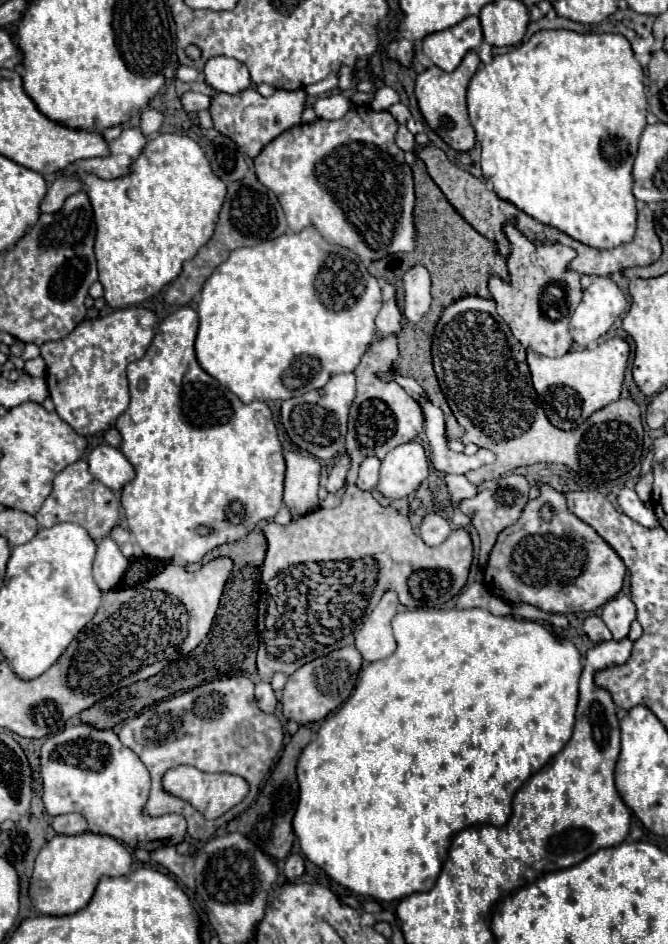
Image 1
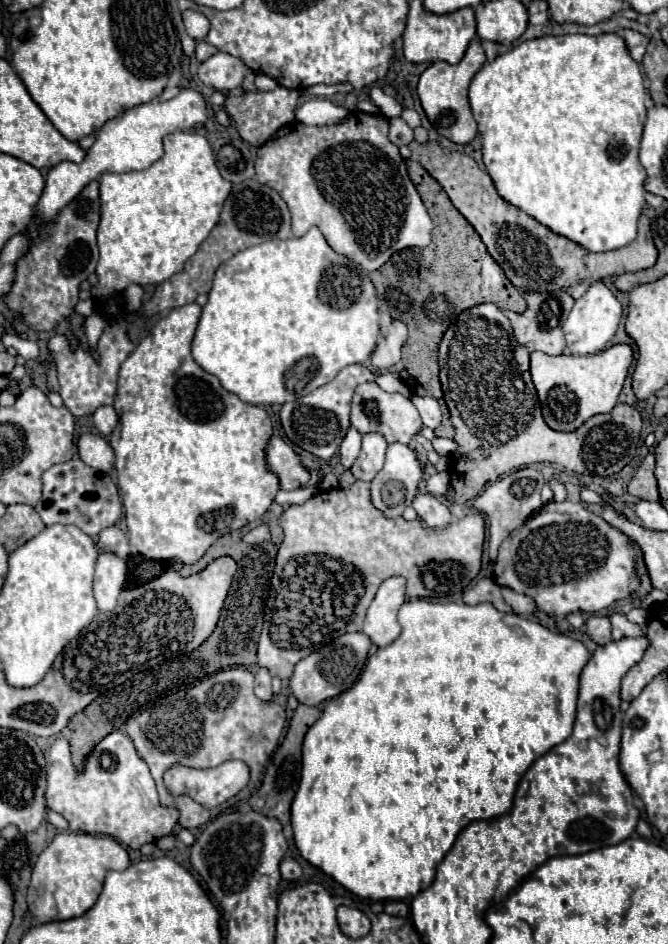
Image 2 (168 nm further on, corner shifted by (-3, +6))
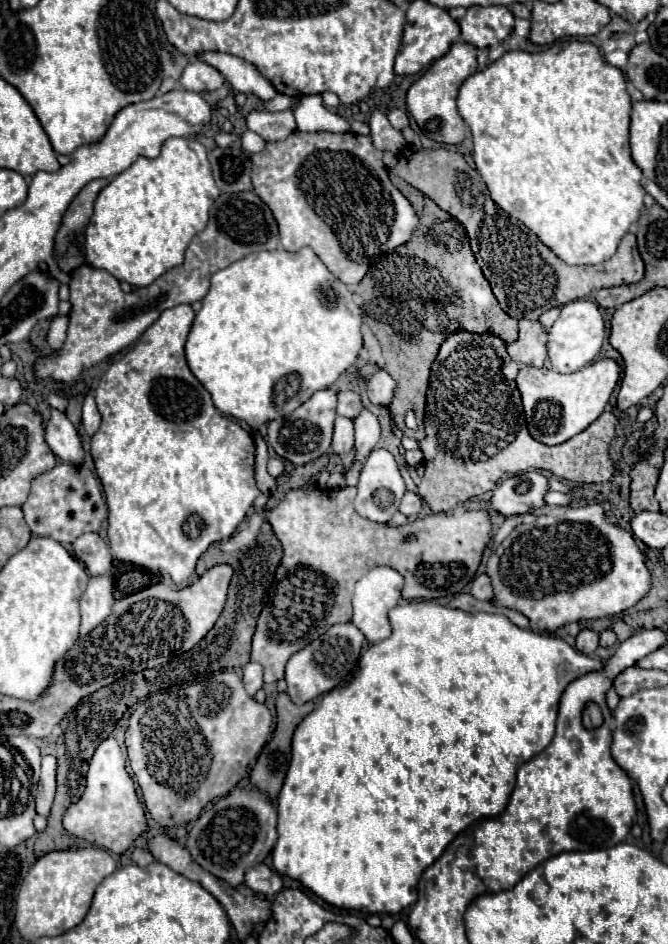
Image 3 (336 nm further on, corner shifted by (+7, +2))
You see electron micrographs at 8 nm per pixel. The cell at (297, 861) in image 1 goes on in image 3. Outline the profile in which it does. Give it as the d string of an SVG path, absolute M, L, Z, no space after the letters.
M261 864L261 866L249 868L245 872L245 886L249 886L251 890L255 890L259 894L271 896L271 894L277 894L283 884L281 884L281 876L277 872L273 872L267 864Z

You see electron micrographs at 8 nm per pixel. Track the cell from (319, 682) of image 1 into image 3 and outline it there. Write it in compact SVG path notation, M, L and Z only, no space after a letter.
M351 622L347 624L333 624L325 634L321 634L317 640L313 640L309 646L293 654L285 666L285 680L287 680L287 694L295 704L305 704L309 700L315 700L317 696L333 690L339 686L349 674L355 670L359 652L363 646L363 632L355 628Z

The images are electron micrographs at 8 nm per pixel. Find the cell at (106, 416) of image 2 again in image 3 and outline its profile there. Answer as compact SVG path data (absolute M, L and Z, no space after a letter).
M87 396L85 402L83 402L83 420L81 422L83 422L83 428L85 428L85 432L89 436L93 436L97 432L99 424L101 424L101 414L99 414L99 410L95 406L93 396Z

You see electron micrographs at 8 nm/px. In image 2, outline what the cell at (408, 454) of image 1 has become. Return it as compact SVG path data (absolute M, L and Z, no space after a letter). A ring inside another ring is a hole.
M399 442L389 444L385 466L371 482L371 500L375 508L383 510L389 518L401 516L417 494L423 470L425 466L411 446L403 446ZM395 486L399 486L397 496L393 496Z

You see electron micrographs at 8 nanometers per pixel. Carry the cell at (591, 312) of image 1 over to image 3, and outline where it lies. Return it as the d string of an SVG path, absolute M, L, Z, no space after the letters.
M575 300L565 304L547 338L547 354L549 354L551 368L563 374L581 370L583 366L593 362L593 358L599 354L603 346L603 338L605 338L605 324L599 306L595 302Z

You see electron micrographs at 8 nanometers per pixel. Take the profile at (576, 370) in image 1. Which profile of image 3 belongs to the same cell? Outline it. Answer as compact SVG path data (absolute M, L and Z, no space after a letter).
M609 358L587 364L573 374L561 374L549 368L523 366L517 376L517 388L521 392L529 434L541 444L555 446L583 432L591 422L601 416L611 392L619 382L619 374L621 368L615 360Z

